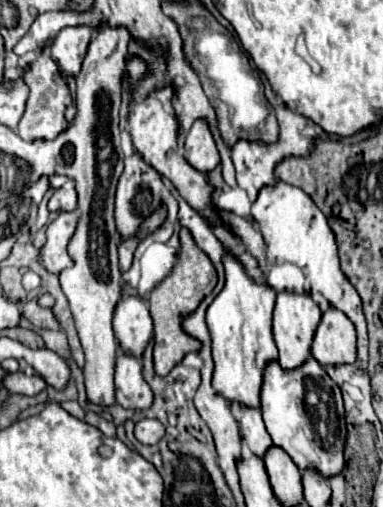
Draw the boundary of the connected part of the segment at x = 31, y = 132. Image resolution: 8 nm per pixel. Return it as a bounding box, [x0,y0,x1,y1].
[17,54,71,140]

